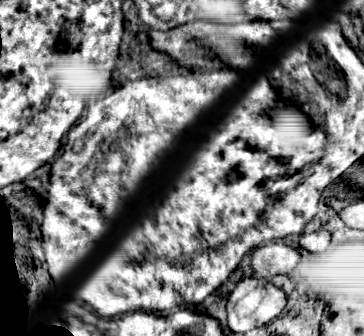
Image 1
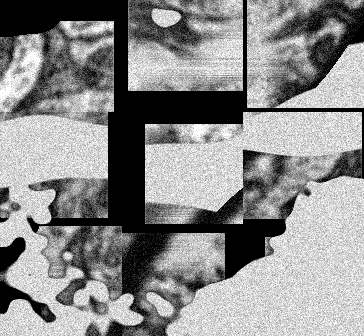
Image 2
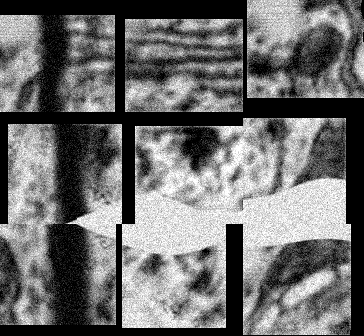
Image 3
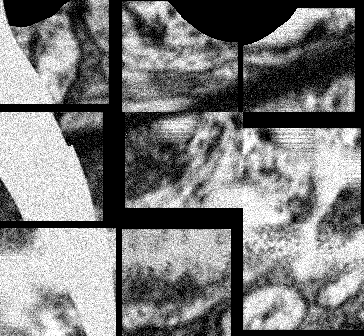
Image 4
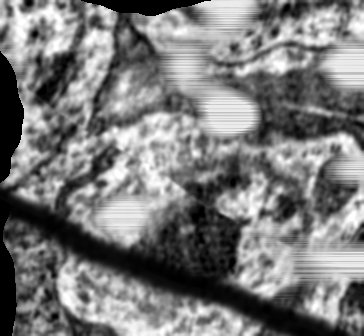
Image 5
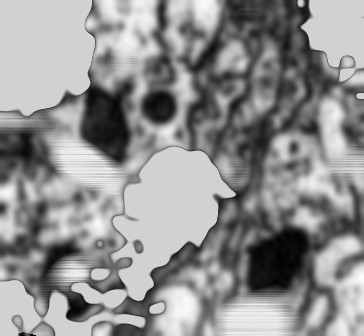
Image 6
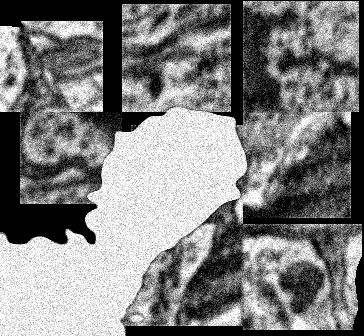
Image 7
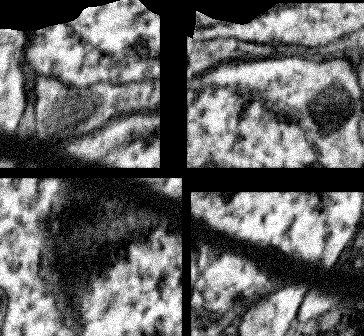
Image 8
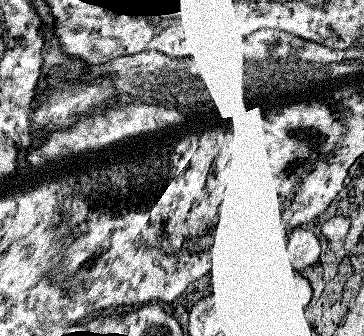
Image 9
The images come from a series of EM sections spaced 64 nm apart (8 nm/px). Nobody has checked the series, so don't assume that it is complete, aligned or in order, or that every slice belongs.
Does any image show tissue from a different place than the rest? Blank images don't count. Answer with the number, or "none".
6

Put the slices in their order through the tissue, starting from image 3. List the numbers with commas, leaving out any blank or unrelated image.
3, 8, 7, 4, 2, 1, 9, 5

